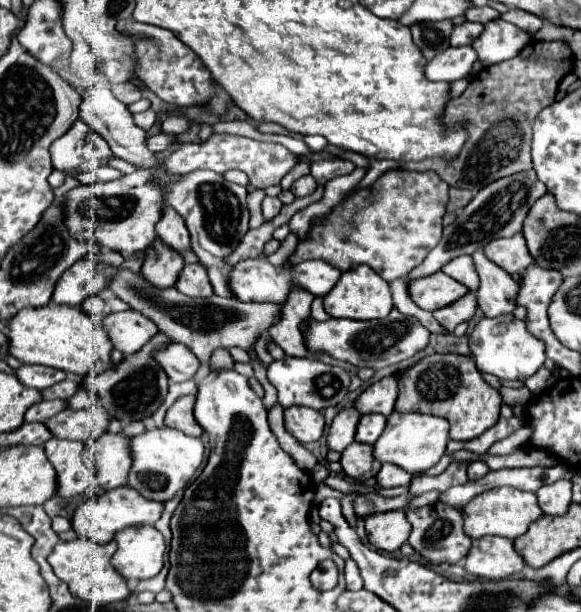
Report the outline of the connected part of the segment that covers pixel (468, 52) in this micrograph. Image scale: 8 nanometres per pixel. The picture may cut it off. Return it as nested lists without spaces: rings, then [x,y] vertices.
[[[449,46],[443,52],[439,52],[433,60],[425,66],[425,76],[429,80],[445,80],[455,82],[469,74],[471,64],[477,60],[475,50],[467,46]]]

